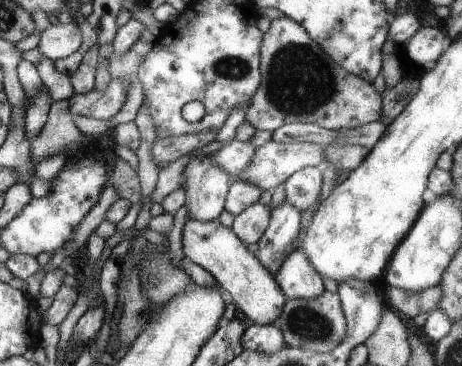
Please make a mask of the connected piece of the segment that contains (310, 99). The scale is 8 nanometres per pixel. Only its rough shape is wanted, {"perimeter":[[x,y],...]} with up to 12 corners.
{"perimeter":[[289,17],[260,42],[244,120],[337,131],[378,121],[382,95]]}

